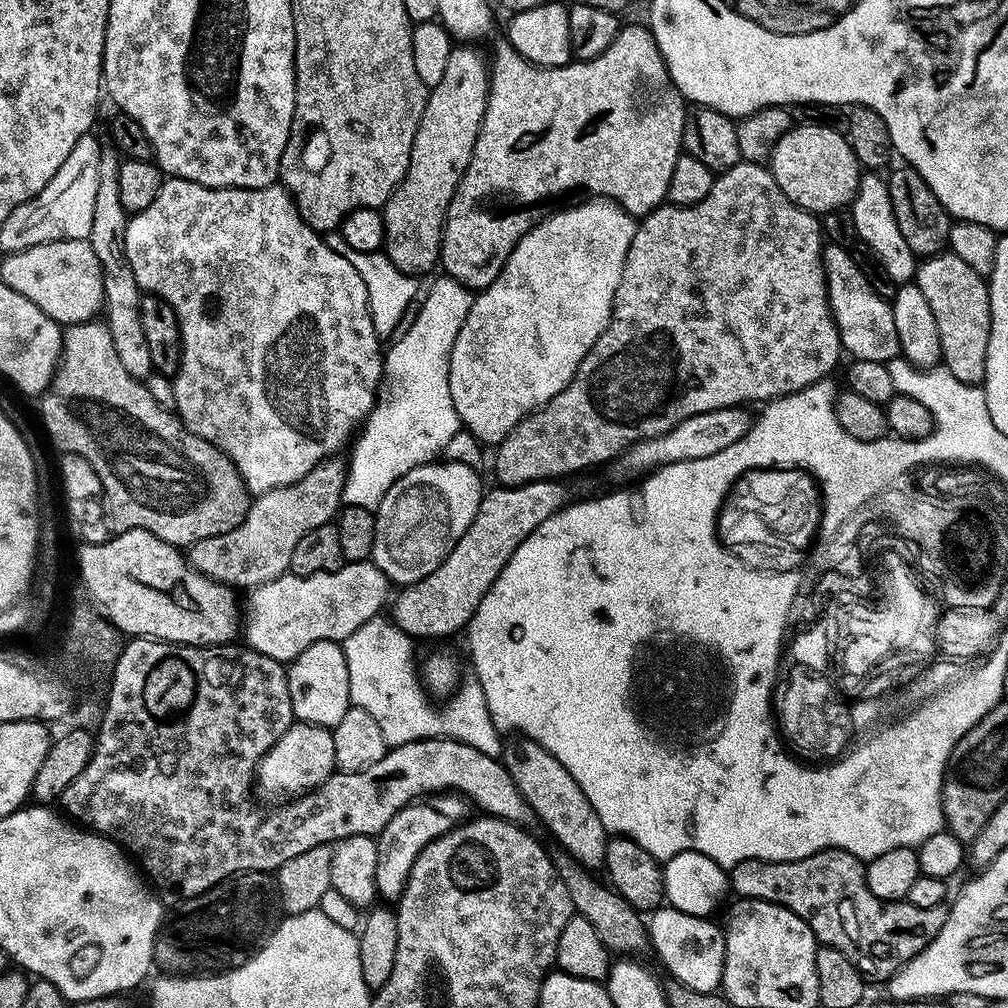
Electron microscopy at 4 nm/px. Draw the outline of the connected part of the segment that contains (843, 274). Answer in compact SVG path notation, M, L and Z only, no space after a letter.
M825 243L822 255L824 281L828 287L828 305L838 326L843 351L847 355L849 352L852 360L885 362L886 357L893 357L900 344L891 303L877 294L870 282L866 282L866 274L858 270L851 251L845 245Z

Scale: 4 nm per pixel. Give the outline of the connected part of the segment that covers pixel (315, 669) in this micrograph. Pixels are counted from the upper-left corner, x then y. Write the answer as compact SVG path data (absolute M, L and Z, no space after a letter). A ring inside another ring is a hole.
M323 640L306 646L306 650L287 665L286 671L292 715L297 721L331 729L342 722L342 714L346 714L350 706L350 678L344 649L337 641Z

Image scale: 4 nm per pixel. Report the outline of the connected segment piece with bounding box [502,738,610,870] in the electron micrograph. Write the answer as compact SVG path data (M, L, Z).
M527 738L509 739L504 746L502 763L510 778L514 778L522 798L526 798L532 807L537 821L541 825L544 823L556 839L555 843L569 852L584 869L599 869L606 858L610 834L602 826L602 818L598 818L594 806L590 806L590 798L582 794L582 786L574 782L570 770L566 770L550 750Z

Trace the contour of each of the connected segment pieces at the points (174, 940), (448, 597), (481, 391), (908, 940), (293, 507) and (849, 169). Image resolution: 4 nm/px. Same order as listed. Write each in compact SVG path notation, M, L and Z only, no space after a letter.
M237 872L222 883L215 884L197 896L187 897L186 904L192 908L208 908L205 912L172 912L163 917L160 931L156 934L155 963L164 970L179 970L184 974L211 974L227 972L244 964L256 953L257 948L272 935L282 916L282 905L273 877L266 872Z
M535 480L513 488L507 486L489 487L480 500L478 514L474 514L474 522L470 522L466 534L462 534L462 538L458 538L454 550L450 550L450 554L446 554L446 558L438 566L438 570L430 570L430 574L426 574L426 578L413 584L403 585L397 591L400 592L397 596L395 593L390 604L392 623L398 625L407 636L413 638L421 636L424 640L436 640L439 636L452 636L455 632L463 633L474 618L474 610L478 610L478 602L482 602L482 598L486 598L490 586L494 586L498 574L502 574L506 562L510 562L514 550L518 550L518 546L522 546L522 542L526 542L526 538L530 538L530 534L534 534L534 530L538 530L538 526L542 526L542 522L546 522L546 518L550 518L569 503L570 497L562 485L560 480Z
M588 198L585 201L585 204L576 204L573 208L562 209L561 212L553 211L545 216L539 224L535 224L517 242L496 281L475 297L473 305L470 306L470 312L466 315L466 320L462 323L462 328L454 341L453 354L450 356L450 393L454 400L454 409L458 412L458 418L466 432L468 428L469 434L484 444L489 444L489 446L501 444L506 438L506 434L510 430L514 430L514 426L518 426L520 420L525 416L532 415L536 409L541 408L546 402L550 402L550 398L554 398L554 394L561 392L574 378L578 366L584 361L586 354L594 346L594 342L598 342L602 330L608 328L612 317L614 294L618 290L618 282L622 278L622 266L626 262L630 242L636 233L637 221L629 212L618 207L613 200Z
M827 848L816 852L804 860L747 860L738 862L730 872L730 888L737 897L746 900L765 900L781 904L798 918L802 918L810 926L821 945L842 950L850 962L858 966L865 977L887 982L915 956L934 942L934 938L946 926L949 905L930 906L930 910L922 910L922 906L914 906L904 900L879 900L868 889L866 880L867 867L865 861L854 854L843 852L837 848Z
M325 458L318 466L293 484L275 488L269 492L261 492L248 505L246 518L234 530L226 534L218 534L214 538L202 538L202 542L194 542L186 552L188 562L211 580L235 586L237 589L251 590L258 584L265 584L274 578L284 575L290 569L290 558L294 555L294 546L305 534L310 534L323 524L335 521L341 507L343 486L346 482L346 464L340 458Z
M797 123L778 142L770 157L770 171L782 194L799 208L813 214L847 209L856 197L862 169L854 150L848 145L847 135L824 124Z

